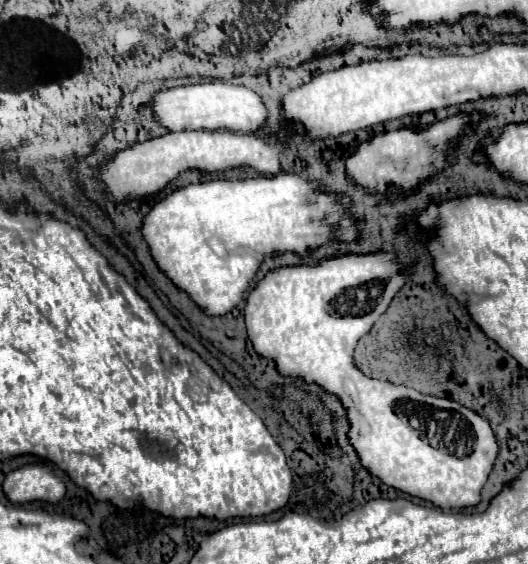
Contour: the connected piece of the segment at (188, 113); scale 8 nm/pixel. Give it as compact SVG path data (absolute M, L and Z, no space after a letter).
M210 81L200 85L164 89L154 97L154 111L156 119L168 131L210 129L210 131L234 131L248 135L262 129L268 121L266 103L256 91L226 81Z

